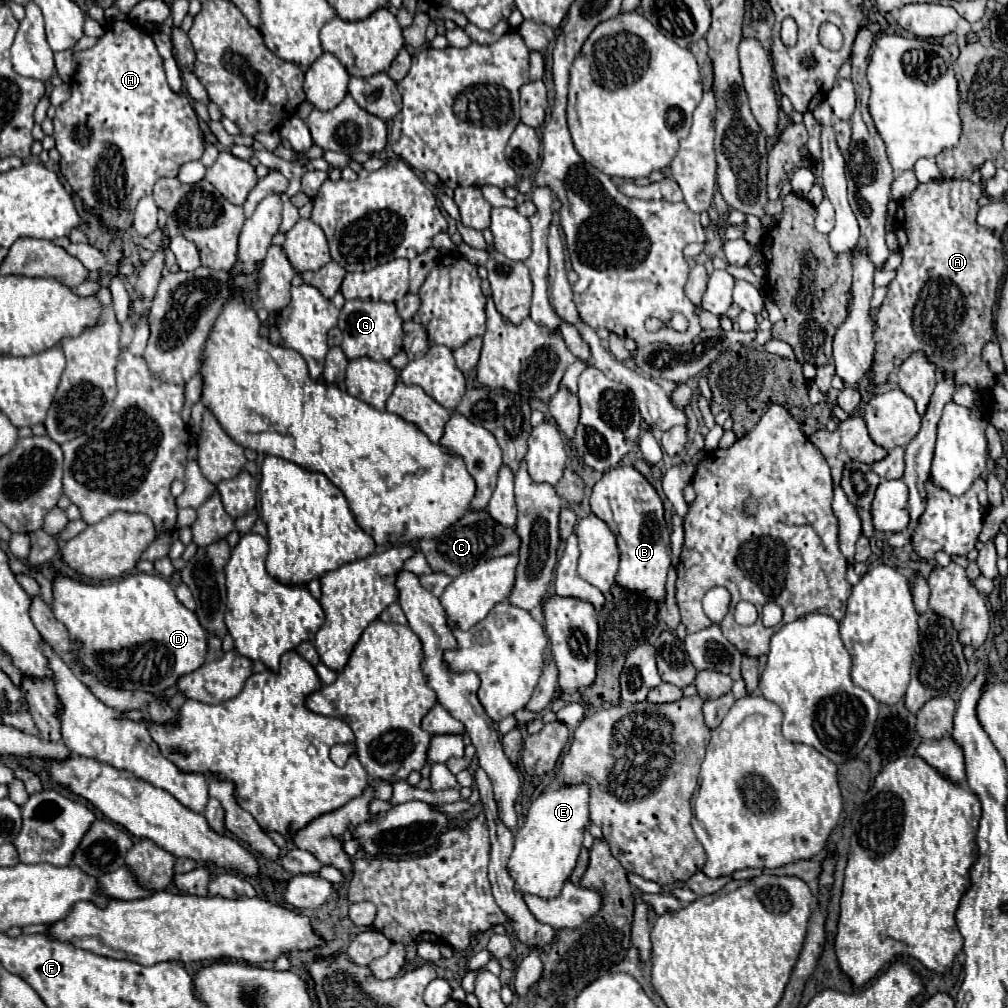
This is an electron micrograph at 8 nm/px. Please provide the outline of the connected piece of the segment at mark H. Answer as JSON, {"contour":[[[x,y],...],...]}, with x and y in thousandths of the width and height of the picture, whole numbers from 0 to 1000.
{"contour":[[[128,20],[112,22],[98,42],[88,50],[76,52],[74,60],[78,67],[70,79],[70,97],[57,105],[53,117],[55,147],[61,151],[61,173],[86,206],[102,216],[106,226],[124,228],[132,220],[132,206],[136,200],[152,190],[154,179],[160,175],[176,175],[176,165],[199,157],[203,145],[201,139],[197,139],[195,113],[184,93],[176,95],[170,91],[162,69],[162,58],[152,38]]]}

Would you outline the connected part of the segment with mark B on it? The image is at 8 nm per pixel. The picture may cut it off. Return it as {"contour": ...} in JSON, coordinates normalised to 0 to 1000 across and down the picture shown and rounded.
{"contour":[[[614,460],[606,464],[588,482],[586,506],[608,526],[616,548],[616,558],[610,575],[624,585],[640,585],[644,593],[660,595],[660,573],[666,562],[664,524],[658,514],[658,498],[644,476],[626,460]]]}

